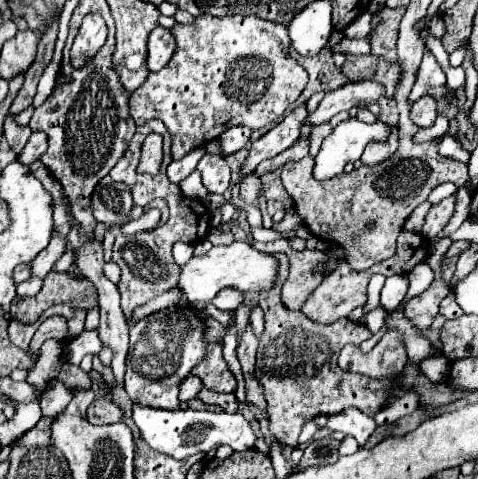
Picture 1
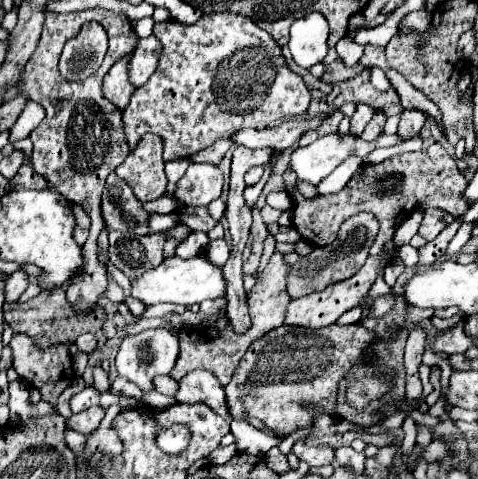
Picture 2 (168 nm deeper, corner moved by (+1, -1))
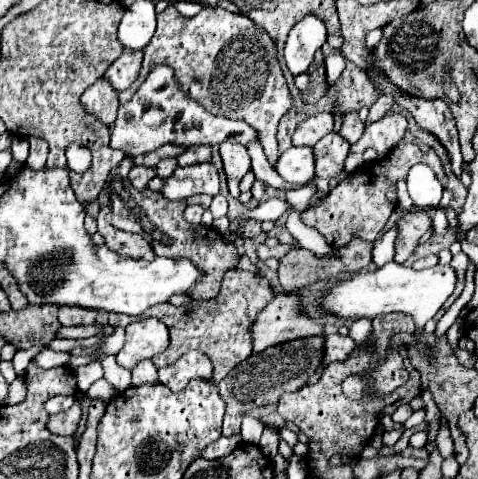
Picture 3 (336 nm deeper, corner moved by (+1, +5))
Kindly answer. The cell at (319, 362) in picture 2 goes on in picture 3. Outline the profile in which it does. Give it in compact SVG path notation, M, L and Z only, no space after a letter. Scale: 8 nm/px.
M314 335L314 337L304 337L304 339L292 339L280 345L272 345L260 353L252 353L246 361L236 365L220 383L218 391L220 397L226 403L226 415L224 415L224 425L222 433L236 435L240 433L240 421L246 413L258 407L266 405L276 405L278 397L286 391L298 391L302 389L308 379L320 371L324 359L324 335Z

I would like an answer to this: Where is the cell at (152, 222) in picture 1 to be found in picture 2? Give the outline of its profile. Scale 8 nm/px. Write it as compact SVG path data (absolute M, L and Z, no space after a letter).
M150 214L149 227L153 233L163 232L174 227L179 222L179 217L175 214L158 215Z

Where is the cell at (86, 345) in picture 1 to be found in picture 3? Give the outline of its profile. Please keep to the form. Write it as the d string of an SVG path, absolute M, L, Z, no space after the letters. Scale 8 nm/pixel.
M34 345L28 350L17 351L12 360L17 376L24 376L29 360L38 355L46 346Z

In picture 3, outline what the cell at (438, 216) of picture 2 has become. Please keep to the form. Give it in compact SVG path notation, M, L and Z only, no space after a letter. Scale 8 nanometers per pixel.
M418 209L418 211L406 213L398 221L398 227L400 227L400 233L398 233L398 239L396 239L396 257L394 257L394 261L404 263L412 255L418 239L432 227L432 219L426 211Z

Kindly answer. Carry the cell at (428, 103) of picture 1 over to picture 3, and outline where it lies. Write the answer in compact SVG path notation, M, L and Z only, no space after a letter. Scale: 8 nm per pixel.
M388 113L380 121L368 125L360 141L350 147L350 153L344 163L346 171L352 173L362 165L362 153L368 147L374 147L378 155L388 155L402 141L406 129L408 129L408 119L402 113Z

